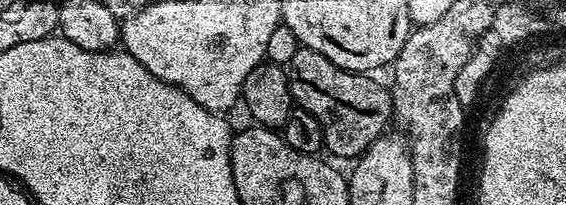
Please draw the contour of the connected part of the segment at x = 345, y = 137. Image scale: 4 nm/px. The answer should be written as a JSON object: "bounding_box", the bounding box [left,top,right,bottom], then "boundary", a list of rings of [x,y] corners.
{"bounding_box":[288,46,394,160],"boundary":[[[299,46],[288,64],[288,74],[295,104],[320,121],[325,150],[330,150],[335,160],[357,160],[382,138],[389,128],[386,126],[392,123],[394,101],[387,88],[385,91],[369,74],[345,71],[340,65],[328,61],[328,57],[316,53],[316,49]]]}

